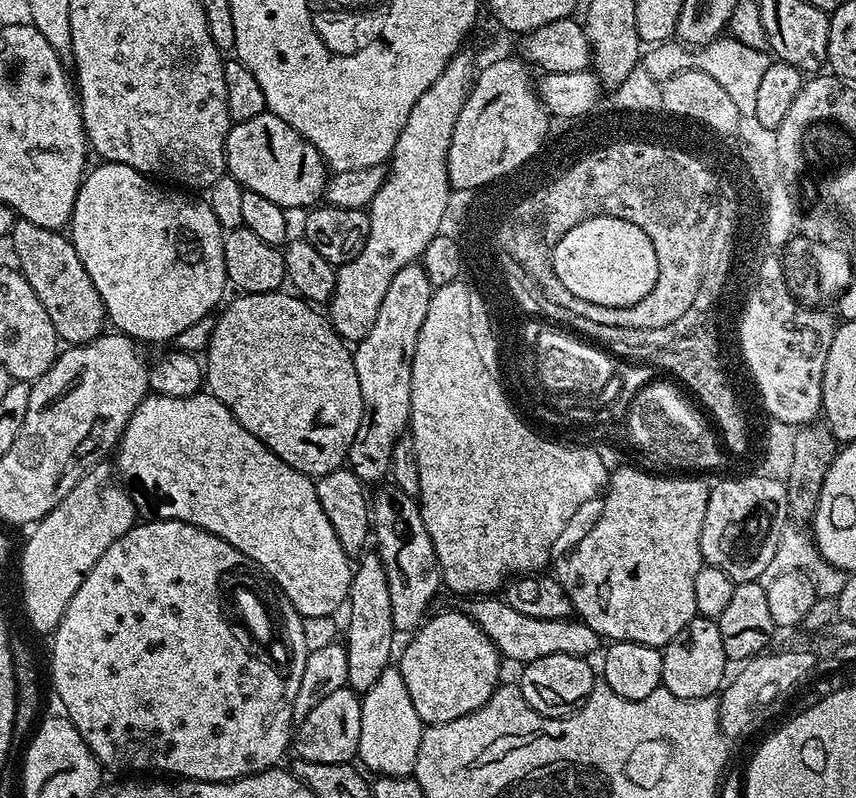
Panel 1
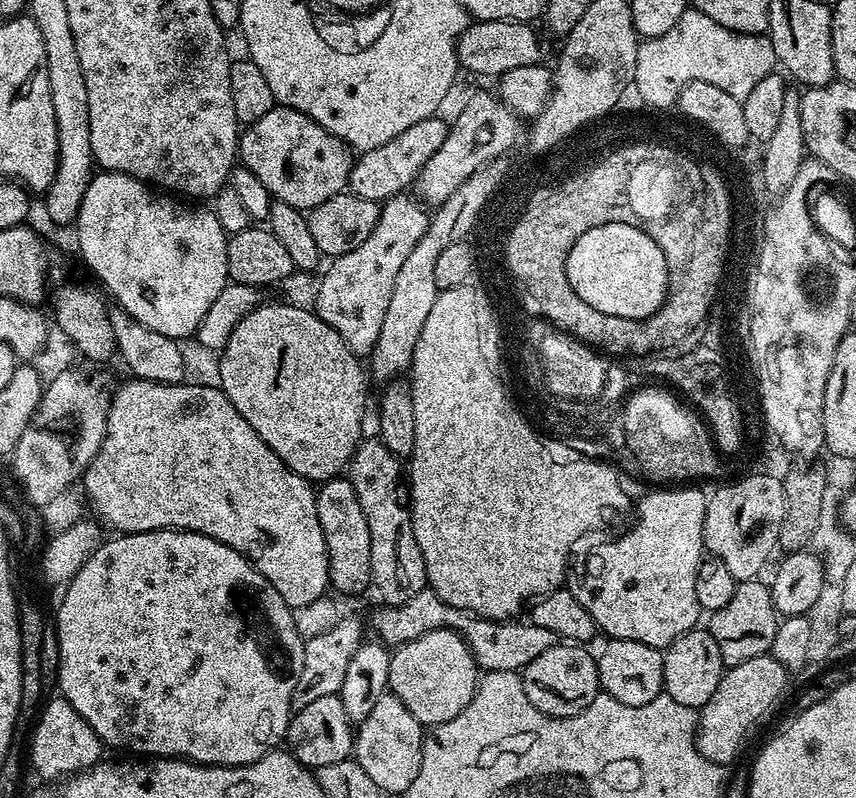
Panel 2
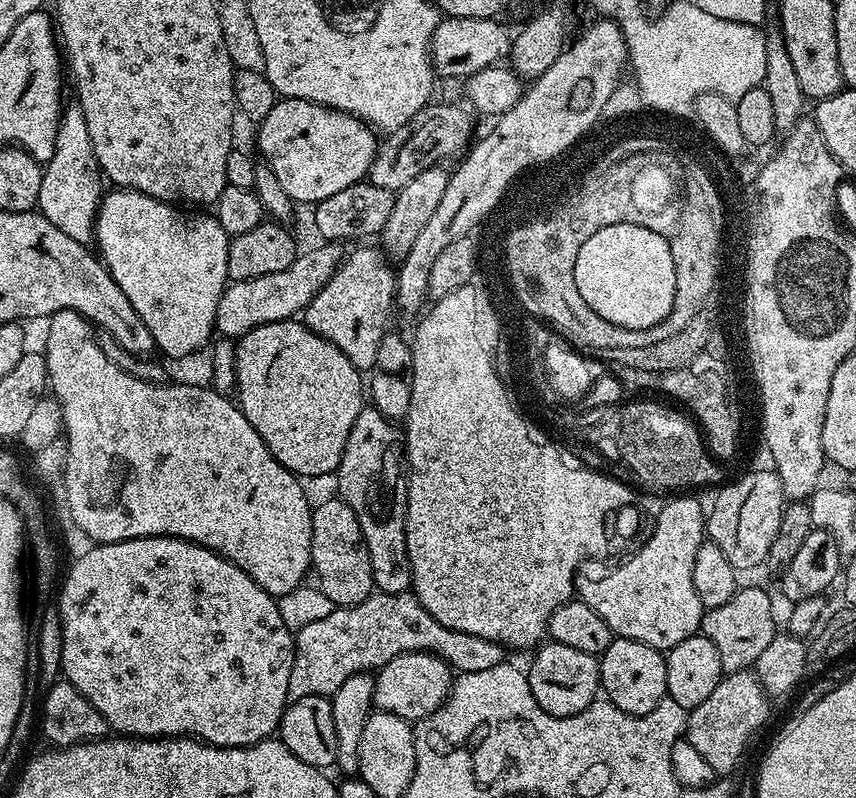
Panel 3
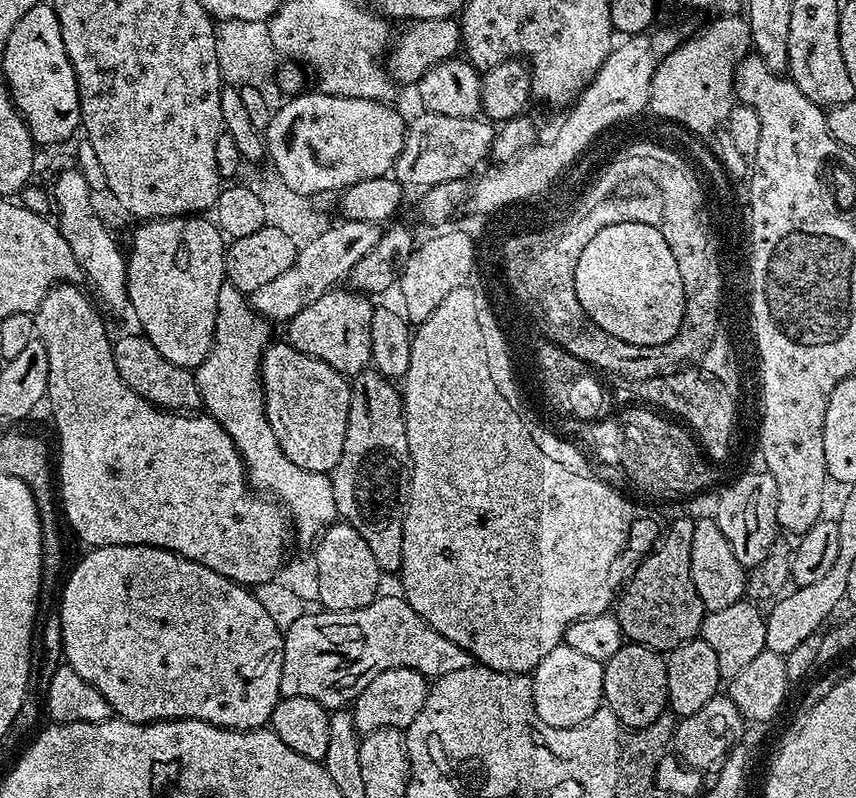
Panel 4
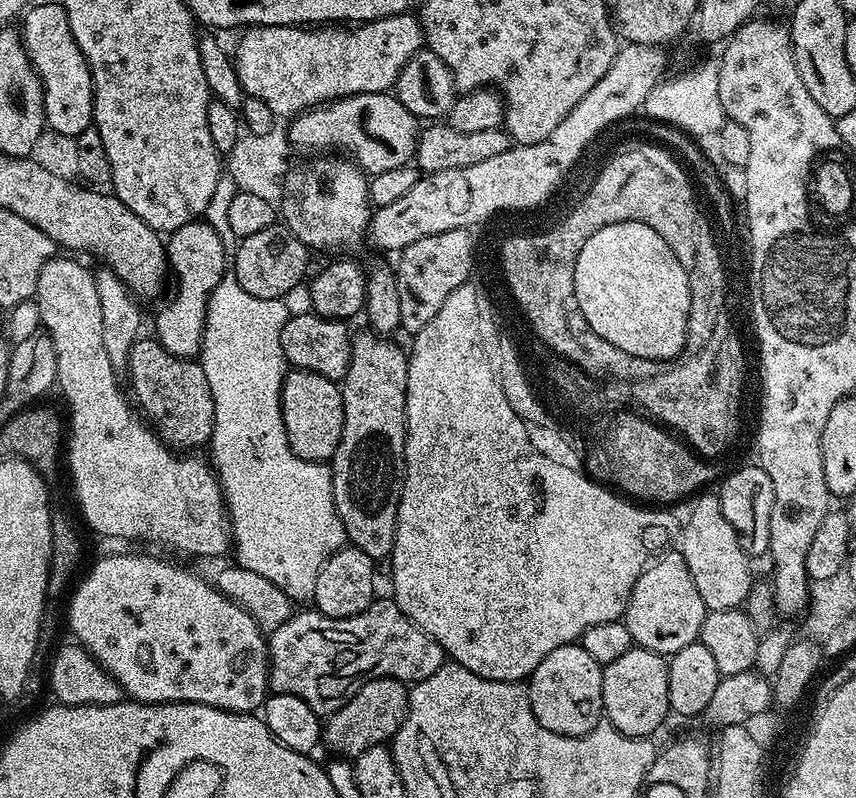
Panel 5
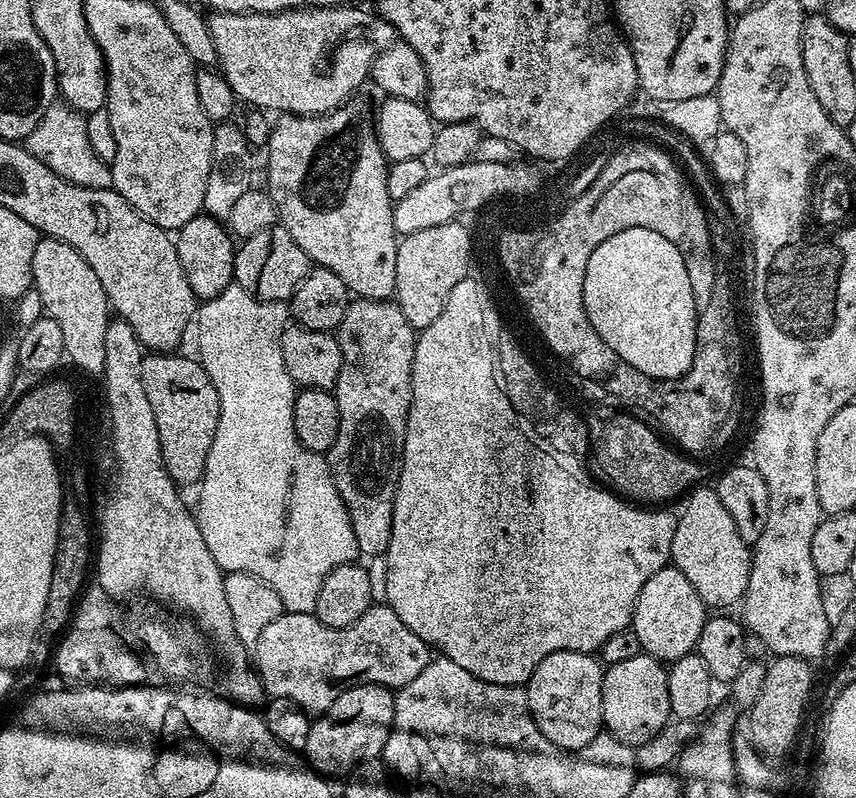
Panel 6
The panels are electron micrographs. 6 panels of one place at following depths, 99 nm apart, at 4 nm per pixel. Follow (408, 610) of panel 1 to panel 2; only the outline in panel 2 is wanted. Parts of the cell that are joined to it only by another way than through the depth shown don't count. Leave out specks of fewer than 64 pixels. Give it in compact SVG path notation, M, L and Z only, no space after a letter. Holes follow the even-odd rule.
M379 439L367 440L357 447L346 469L346 476L358 494L362 514L366 514L366 526L370 526L371 587L374 592L376 588L385 605L395 606L414 598L414 594L426 587L426 564L422 562L418 542L414 542L410 488L402 479L401 461L390 454Z

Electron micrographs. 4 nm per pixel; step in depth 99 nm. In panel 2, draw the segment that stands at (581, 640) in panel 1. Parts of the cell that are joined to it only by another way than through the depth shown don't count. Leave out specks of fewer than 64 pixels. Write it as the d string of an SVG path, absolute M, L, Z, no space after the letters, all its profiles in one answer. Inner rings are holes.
M427 586L407 602L395 606L380 606L372 620L376 627L375 635L388 646L399 646L414 638L422 638L422 634L430 634L430 630L454 630L466 642L470 654L476 660L476 667L484 672L520 672L527 664L534 662L538 654L557 644L558 637L550 634L550 630L534 626L530 622L519 624L520 622L516 618L487 620L472 612L458 610L442 602L442 598L438 598L438 594L434 594L434 590Z

